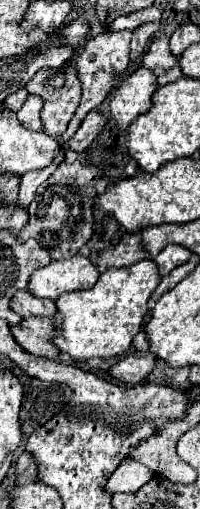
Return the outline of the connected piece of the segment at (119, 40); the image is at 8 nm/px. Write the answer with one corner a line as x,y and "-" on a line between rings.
123,29
123,31
105,31
101,35
97,35
95,39
91,39
83,53
77,57
77,73
79,73
79,81
81,81
81,89
83,89
83,97
81,97
81,103
67,127
67,131
61,135
59,143
63,145
63,149
67,149
67,139
77,131
79,123
83,121
83,117
95,109
107,95
109,91
119,83
123,71
127,69
129,65
129,41
131,41
131,35
133,31
129,29

